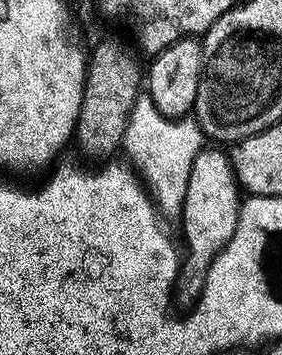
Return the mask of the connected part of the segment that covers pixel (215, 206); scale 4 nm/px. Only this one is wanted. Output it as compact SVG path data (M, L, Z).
M206 149L198 157L198 161L194 161L194 169L190 173L190 189L186 189L183 211L187 214L187 220L182 224L182 235L192 251L186 281L183 282L183 296L188 302L203 300L203 293L211 278L210 266L221 258L232 241L242 206L242 188L236 182L229 152L224 149L216 150L220 151Z

